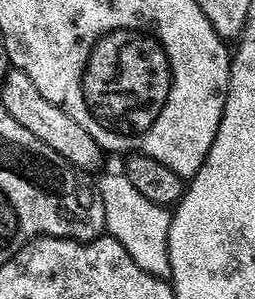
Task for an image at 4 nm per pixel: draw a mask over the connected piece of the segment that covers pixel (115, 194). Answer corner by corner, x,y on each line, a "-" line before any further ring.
122,172
106,173
102,174
104,177
100,179
99,185
97,181
97,192
105,211
106,232
117,239
117,243
121,243
125,251
129,251
129,259
133,259
133,263
137,263
141,271
154,277
170,278
167,240
171,213
162,205
149,203
149,199
145,199
145,195
141,195
141,191
137,191
137,187
133,187
133,183
129,183

